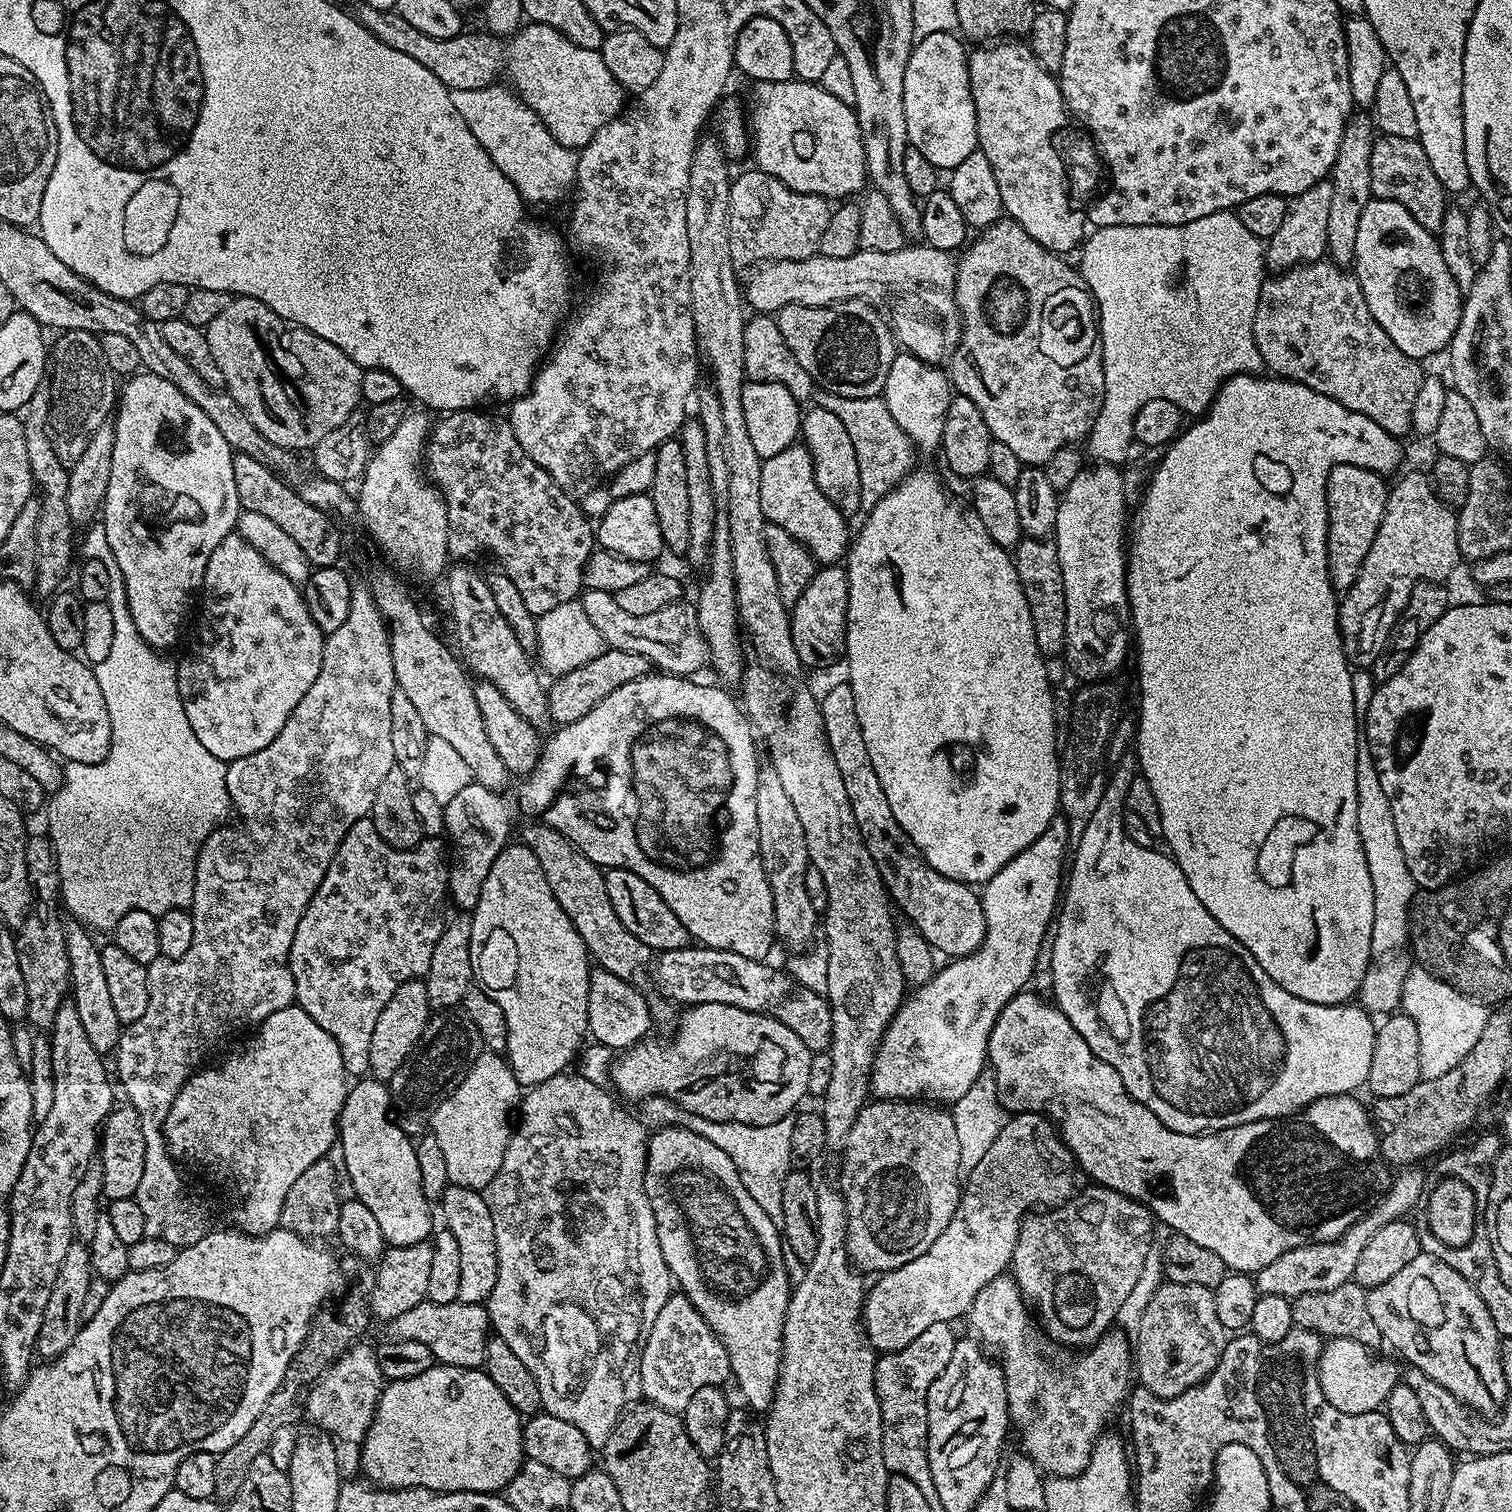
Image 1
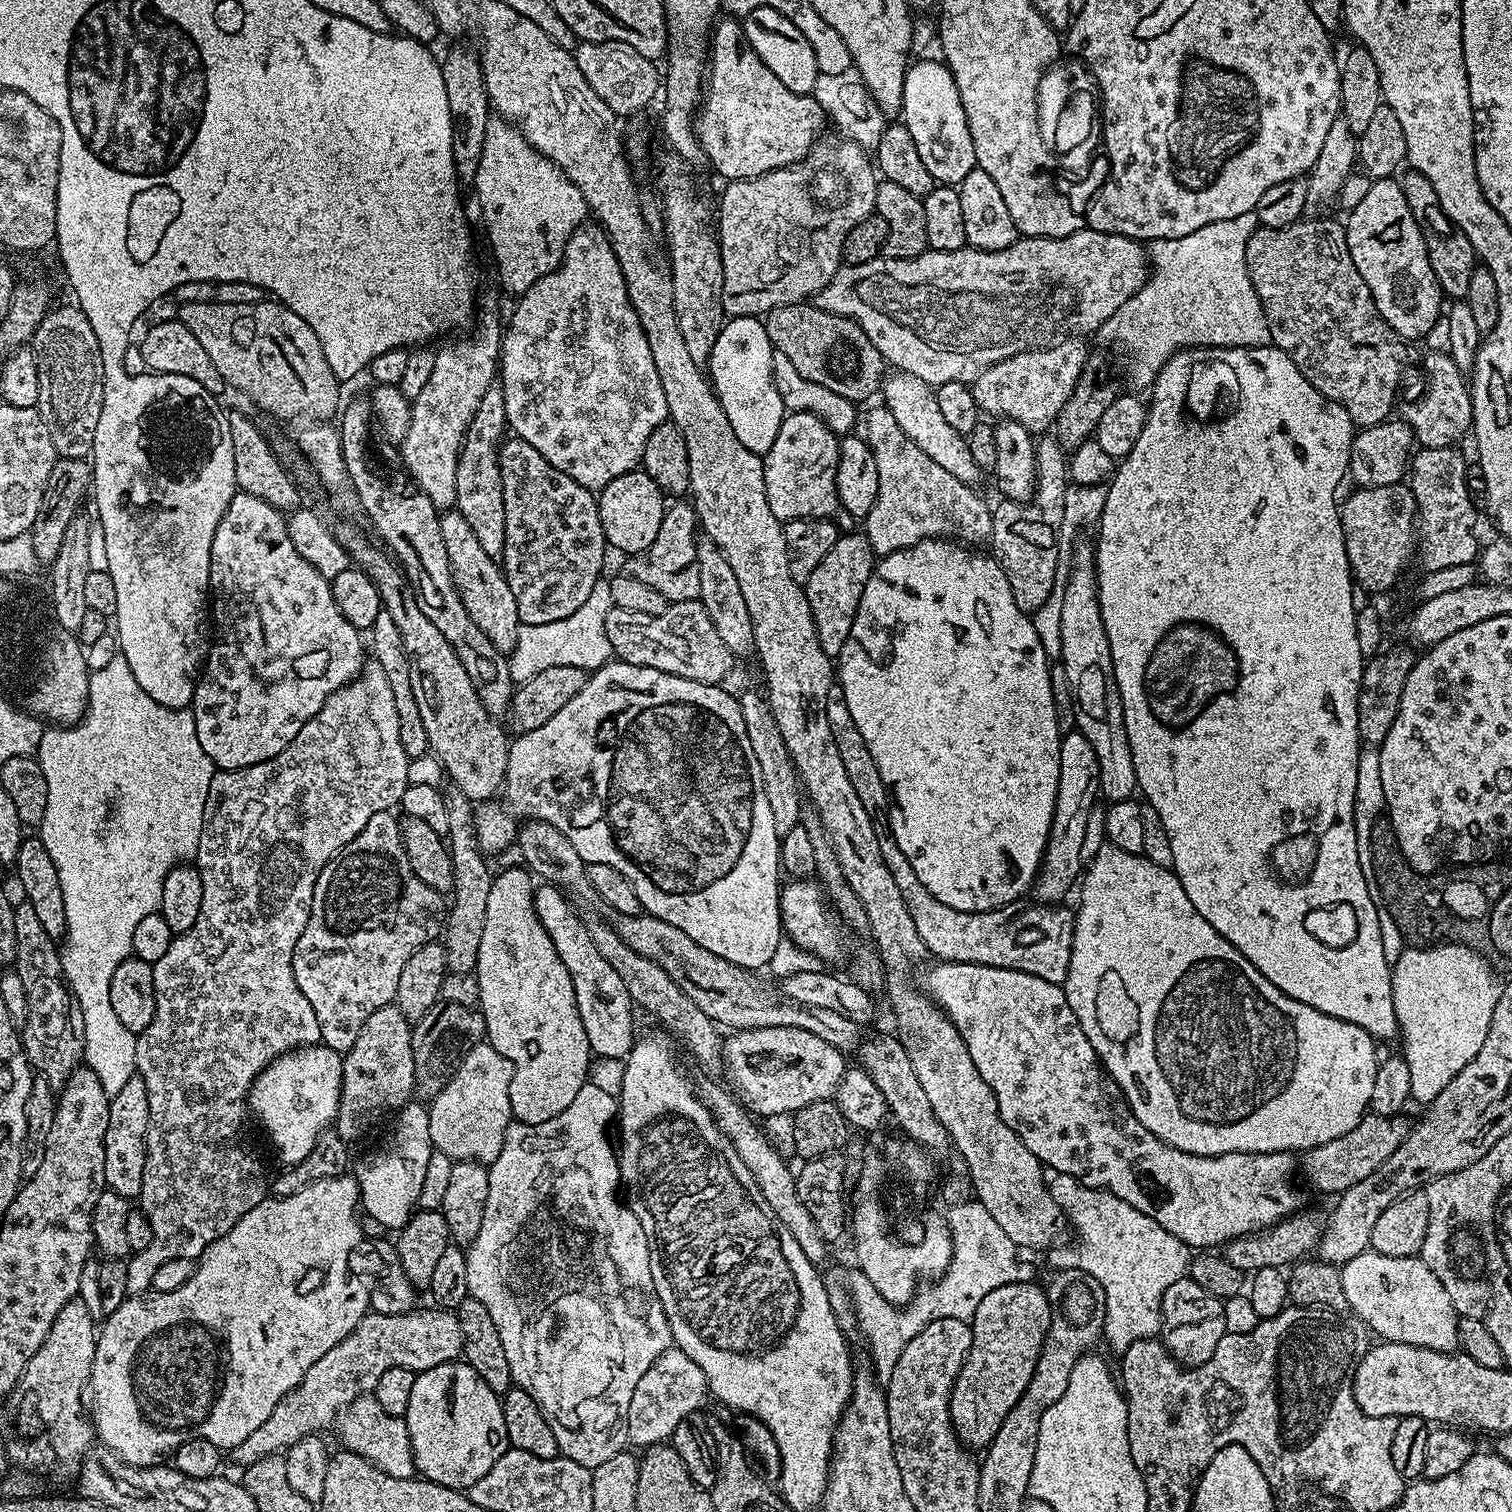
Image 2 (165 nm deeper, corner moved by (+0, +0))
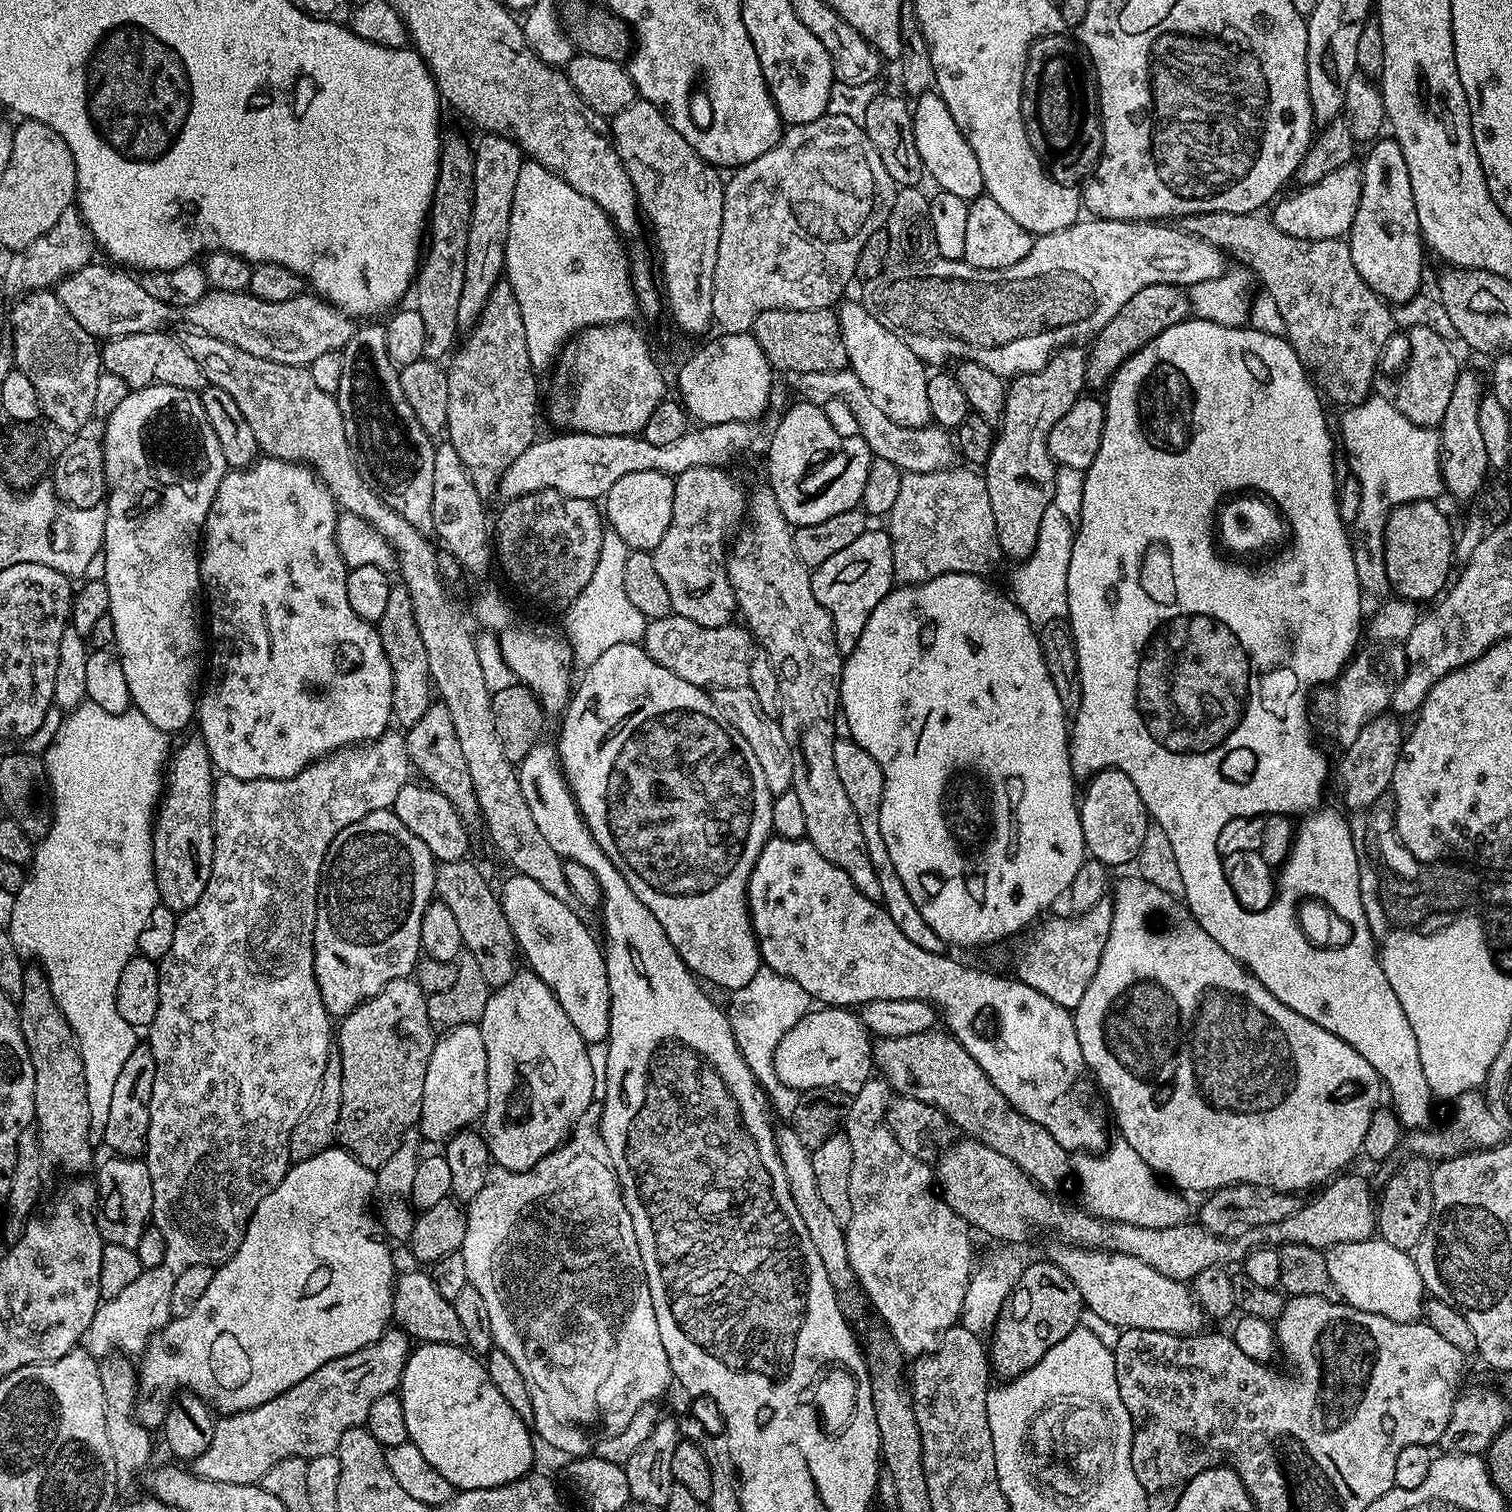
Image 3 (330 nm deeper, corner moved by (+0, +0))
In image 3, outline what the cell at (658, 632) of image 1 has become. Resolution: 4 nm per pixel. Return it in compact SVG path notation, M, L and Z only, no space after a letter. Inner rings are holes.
M673 614L647 621L642 646L650 659L666 666L670 674L678 674L682 682L690 682L705 690L748 687L754 640L747 627L739 623L711 628L698 626L698 622L690 622L690 618Z

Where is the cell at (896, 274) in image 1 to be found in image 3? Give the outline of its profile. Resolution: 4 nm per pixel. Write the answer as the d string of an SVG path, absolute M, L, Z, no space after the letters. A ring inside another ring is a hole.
M1081 218L1066 230L1058 230L1054 234L1035 237L1030 254L1026 254L1026 258L1022 258L1022 262L1014 262L1014 266L1002 270L982 270L970 266L963 259L941 260L939 258L923 266L909 267L907 269L909 272L903 272L900 269L903 267L900 266L896 266L896 269L893 267L891 270L885 270L881 276L863 281L862 303L864 309L875 320L882 322L882 326L886 326L886 330L898 334L898 338L902 338L902 342L906 342L906 346L910 346L910 350L914 350L914 354L918 354L918 358L924 361L925 365L944 366L947 365L944 364L947 360L952 360L951 362L969 360L970 362L978 362L978 366L986 366L986 370L994 370L994 374L1005 378L1024 376L1027 372L1042 370L1048 365L1048 360L1054 352L1059 352L1060 349L1075 345L1077 342L1084 342L1080 340L1086 339L1085 341L1087 341L1089 338L1095 337L1096 333L1102 330L1102 326L1106 326L1106 322L1110 322L1110 318L1114 318L1114 314L1118 314L1118 310L1122 310L1122 306L1126 306L1126 302L1130 302L1130 298L1134 298L1134 294L1138 294L1138 290L1142 290L1145 286L1158 286L1159 284L1191 286L1207 280L1217 280L1225 272L1224 260L1226 260L1226 256L1219 248L1214 247L1208 240L1192 236L1189 232L1184 231L1183 227L1168 227L1172 226L1164 222Z

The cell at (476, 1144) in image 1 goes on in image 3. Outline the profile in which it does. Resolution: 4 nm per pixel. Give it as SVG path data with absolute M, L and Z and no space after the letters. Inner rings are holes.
M460 1024L456 1028L449 1028L437 1039L434 1050L430 1054L430 1066L426 1066L426 1086L422 1086L422 1114L420 1115L420 1123L418 1132L421 1132L428 1140L447 1141L448 1137L453 1136L456 1132L462 1132L473 1127L472 1124L481 1119L488 1105L488 1071L486 1070L486 1042L482 1042L482 1034L480 1033L479 1024Z

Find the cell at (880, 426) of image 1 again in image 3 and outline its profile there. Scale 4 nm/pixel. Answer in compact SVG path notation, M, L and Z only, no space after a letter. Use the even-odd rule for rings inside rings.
M953 467L943 472L905 472L898 499L886 517L886 531L892 539L894 577L901 585L915 586L938 578L947 572L969 572L984 576L987 568L1002 560L998 530L994 526L994 510L990 510L990 494L986 494L983 475L976 476L967 467Z

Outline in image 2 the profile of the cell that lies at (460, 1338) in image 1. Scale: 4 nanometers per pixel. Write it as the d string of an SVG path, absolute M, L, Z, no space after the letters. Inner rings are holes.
M427 1307L406 1314L378 1314L369 1311L342 1343L326 1350L326 1354L322 1354L322 1358L318 1358L318 1362L306 1370L302 1382L298 1382L294 1390L280 1399L270 1418L266 1418L266 1422L262 1422L262 1426L258 1426L250 1438L231 1449L230 1456L240 1466L247 1466L287 1450L302 1438L323 1433L323 1428L331 1424L333 1427L340 1413L357 1398L375 1393L378 1378L382 1378L386 1370L402 1367L419 1374L434 1366L459 1361L464 1350L464 1339L455 1311Z

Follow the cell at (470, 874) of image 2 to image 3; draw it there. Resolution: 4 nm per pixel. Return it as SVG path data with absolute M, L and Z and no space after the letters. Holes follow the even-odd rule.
M434 702L428 707L426 714L422 714L418 722L414 722L414 726L407 728L403 737L409 765L415 771L417 768L425 776L423 779L437 792L450 798L454 810L458 810L465 824L479 825L482 817L476 801L474 782L470 782L470 766L466 766L466 754L462 754L462 745L458 743L458 734L454 730L454 718L450 718L450 710L446 710L443 702Z

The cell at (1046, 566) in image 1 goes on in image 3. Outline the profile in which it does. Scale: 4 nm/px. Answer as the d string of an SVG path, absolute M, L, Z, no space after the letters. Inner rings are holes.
M1083 347L1062 348L1052 354L1042 370L1017 376L1007 385L1006 406L990 458L982 465L982 475L986 494L990 494L990 510L994 510L1000 551L1012 562L1025 560L1034 550L1042 514L1052 507L1058 465L1048 449L1048 435L1054 430L1054 422L1058 422L1085 391L1087 361Z

